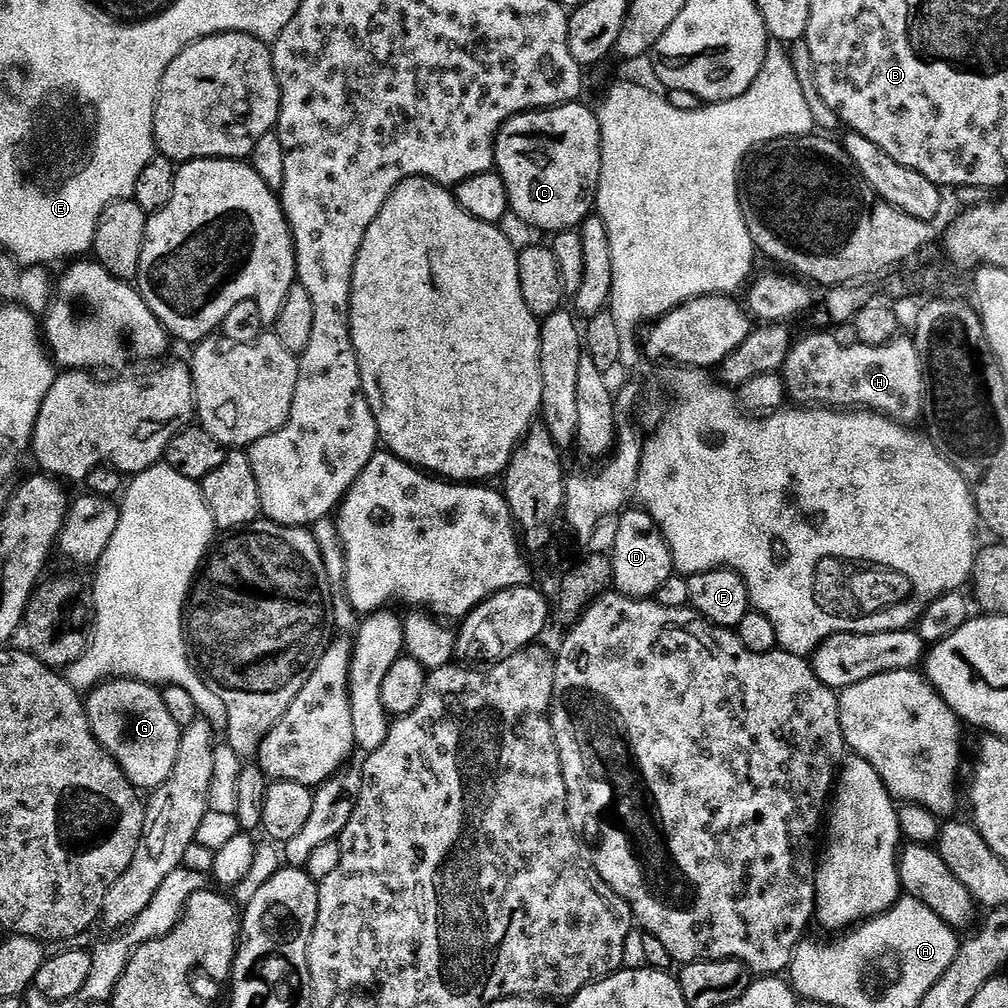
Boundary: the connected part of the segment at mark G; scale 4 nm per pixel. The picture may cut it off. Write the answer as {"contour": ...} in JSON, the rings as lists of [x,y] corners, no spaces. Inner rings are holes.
{"contour":[[[108,678],[97,684],[87,693],[86,711],[92,736],[106,751],[116,759],[117,766],[126,774],[126,778],[137,790],[155,790],[170,778],[174,762],[178,762],[178,746],[182,726],[174,722],[170,710],[166,710],[163,695],[153,685],[142,680],[127,678]]]}

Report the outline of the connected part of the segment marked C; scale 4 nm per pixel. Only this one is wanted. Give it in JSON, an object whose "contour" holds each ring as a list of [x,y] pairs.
{"contour":[[[584,102],[519,112],[496,134],[495,171],[506,182],[508,207],[541,233],[579,229],[593,211],[600,181],[600,117]]]}

